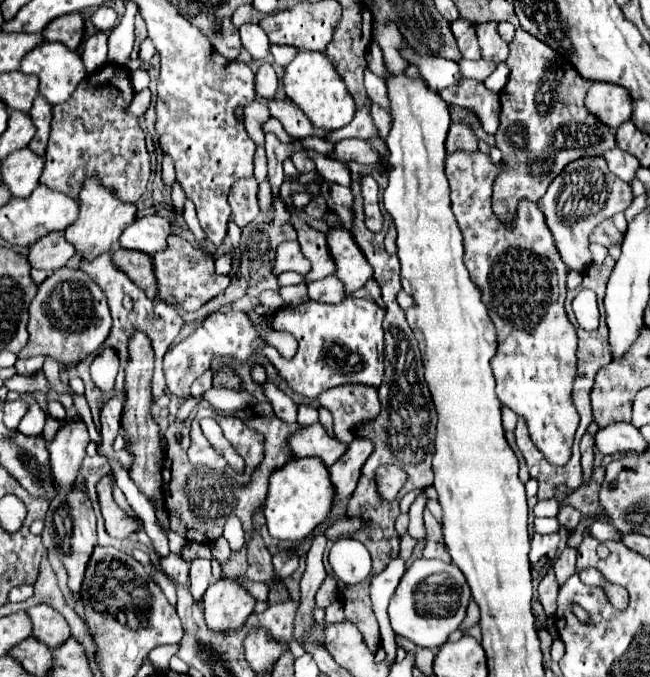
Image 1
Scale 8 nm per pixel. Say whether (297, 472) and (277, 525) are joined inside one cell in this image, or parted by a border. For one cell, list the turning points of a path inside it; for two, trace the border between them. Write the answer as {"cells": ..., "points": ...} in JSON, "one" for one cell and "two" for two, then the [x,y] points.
{"cells":"one","points":[[298,499],[281,525]]}

